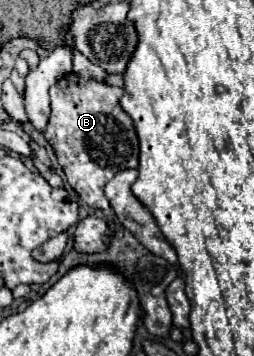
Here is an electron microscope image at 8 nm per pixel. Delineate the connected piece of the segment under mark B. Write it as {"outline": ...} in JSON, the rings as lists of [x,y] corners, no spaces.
{"outline":[[[70,72],[50,88],[50,118],[44,138],[56,150],[68,184],[96,210],[110,210],[104,196],[106,182],[120,170],[138,168],[138,136],[132,118],[120,108],[122,88],[96,80],[84,80]]]}

